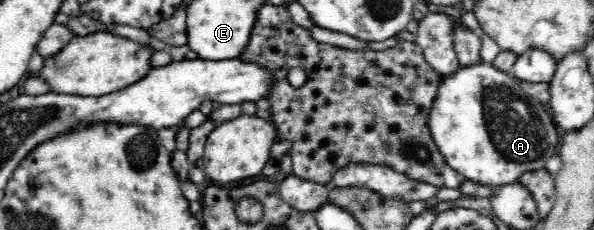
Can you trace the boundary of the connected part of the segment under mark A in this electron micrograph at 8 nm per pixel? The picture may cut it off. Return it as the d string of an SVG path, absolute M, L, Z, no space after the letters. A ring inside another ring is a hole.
M483 60L460 66L454 73L441 76L427 124L448 165L470 181L492 187L518 182L522 173L544 168L546 161L555 155L556 145L562 141L561 130L551 117L547 105L528 96L517 81L518 78L511 71L498 69Z

